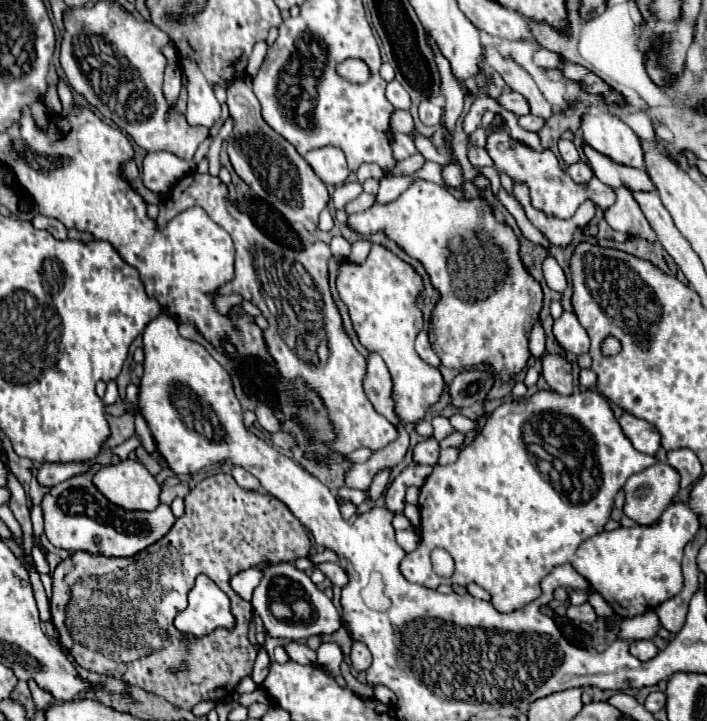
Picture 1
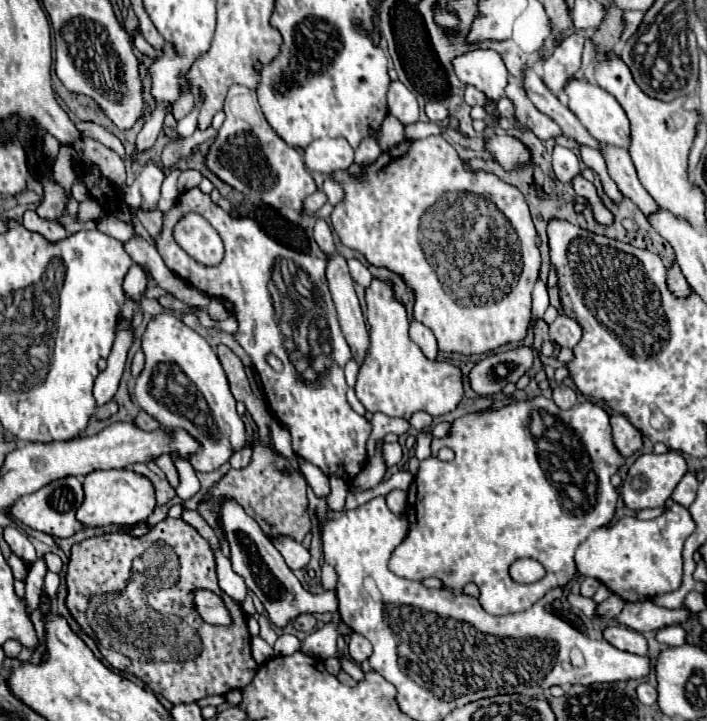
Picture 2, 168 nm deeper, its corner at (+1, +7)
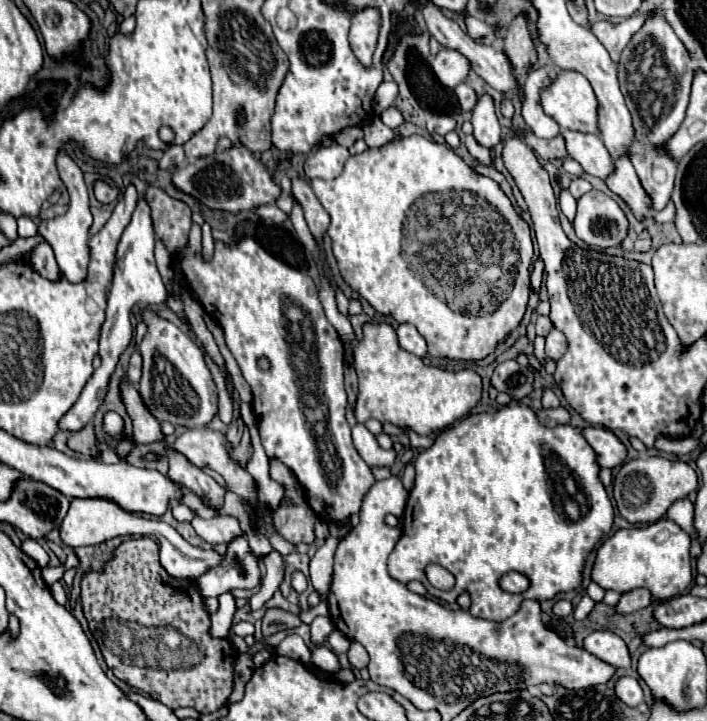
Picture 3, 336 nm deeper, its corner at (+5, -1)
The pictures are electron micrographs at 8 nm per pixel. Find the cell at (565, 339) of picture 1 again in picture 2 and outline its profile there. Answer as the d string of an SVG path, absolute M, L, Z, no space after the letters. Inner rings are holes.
M565 314L557 316L555 322L549 324L549 340L555 342L561 348L563 346L565 348L573 348L581 340L581 336L583 336L581 326L573 318L569 318Z

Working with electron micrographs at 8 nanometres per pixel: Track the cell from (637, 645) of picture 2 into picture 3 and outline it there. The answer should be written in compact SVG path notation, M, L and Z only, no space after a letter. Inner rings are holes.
M607 630L591 632L583 640L583 648L589 654L593 654L595 658L599 658L599 660L603 660L615 668L627 668L631 664L627 644L613 632L607 632Z

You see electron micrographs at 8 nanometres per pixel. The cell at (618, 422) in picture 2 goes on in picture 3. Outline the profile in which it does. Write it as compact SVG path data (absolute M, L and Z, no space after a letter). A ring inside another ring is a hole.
M587 426L581 430L587 444L597 454L597 464L601 468L615 468L625 460L625 446L623 442L603 426Z

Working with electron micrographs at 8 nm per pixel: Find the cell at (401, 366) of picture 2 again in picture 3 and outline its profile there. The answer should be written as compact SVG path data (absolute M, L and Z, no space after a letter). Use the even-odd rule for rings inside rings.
M389 324L363 326L363 340L355 346L355 372L359 376L355 418L361 424L375 418L381 424L411 426L417 434L431 436L465 418L481 400L481 376L475 370L447 372L425 366L421 358L399 346Z

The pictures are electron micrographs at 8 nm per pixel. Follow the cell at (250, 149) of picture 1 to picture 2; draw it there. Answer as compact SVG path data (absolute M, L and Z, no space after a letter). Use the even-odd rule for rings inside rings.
M231 86L225 98L225 122L219 128L207 166L235 190L243 192L247 198L261 200L273 208L295 208L305 210L305 198L317 192L317 184L303 164L301 154L289 146L265 120L261 106L257 102L257 92L247 86Z

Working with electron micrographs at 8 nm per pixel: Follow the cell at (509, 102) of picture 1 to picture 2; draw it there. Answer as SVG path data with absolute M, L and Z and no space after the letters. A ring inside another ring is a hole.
M467 86L467 92L465 92L465 102L467 104L471 104L471 106L477 106L477 104L487 104L487 96L481 92L481 90L477 90L475 86Z

